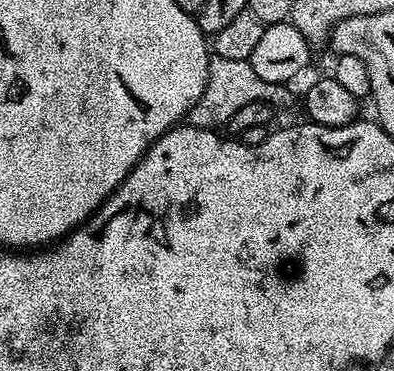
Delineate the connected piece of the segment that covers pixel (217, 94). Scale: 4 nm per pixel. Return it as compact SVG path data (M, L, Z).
M213 56L209 60L206 89L186 117L191 126L217 130L223 124L224 126L229 124L234 113L242 109L243 105L268 102L279 107L279 105L288 102L290 99L288 90L290 89L283 84L266 82L262 77L259 77L251 60L233 61L229 58Z

